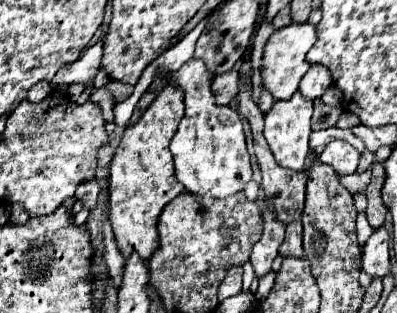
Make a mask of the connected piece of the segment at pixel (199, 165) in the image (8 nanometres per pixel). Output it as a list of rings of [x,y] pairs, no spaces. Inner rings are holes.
[[[203,59],[187,61],[171,81],[183,89],[185,115],[179,123],[179,131],[171,141],[171,153],[175,159],[175,177],[193,195],[227,197],[241,191],[251,181],[249,153],[245,145],[241,117],[231,107],[219,107],[211,93],[213,73],[207,69]]]

